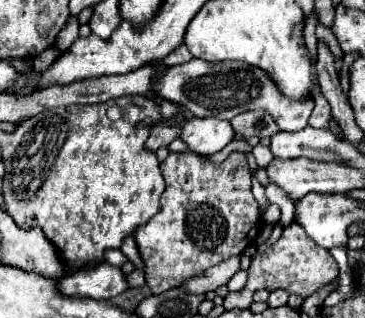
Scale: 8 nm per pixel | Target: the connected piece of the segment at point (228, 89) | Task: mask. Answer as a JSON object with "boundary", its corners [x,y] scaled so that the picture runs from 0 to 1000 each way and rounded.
{"boundary":[[[523,186],[518,198],[452,217],[425,248],[425,280],[447,311],[507,330],[534,368],[605,368],[627,381],[655,355],[726,343],[759,381],[770,412],[825,412],[863,336],[852,305],[847,318],[792,318],[786,305],[770,305],[770,286],[721,217],[671,204],[666,192],[567,198],[556,186]]]}

